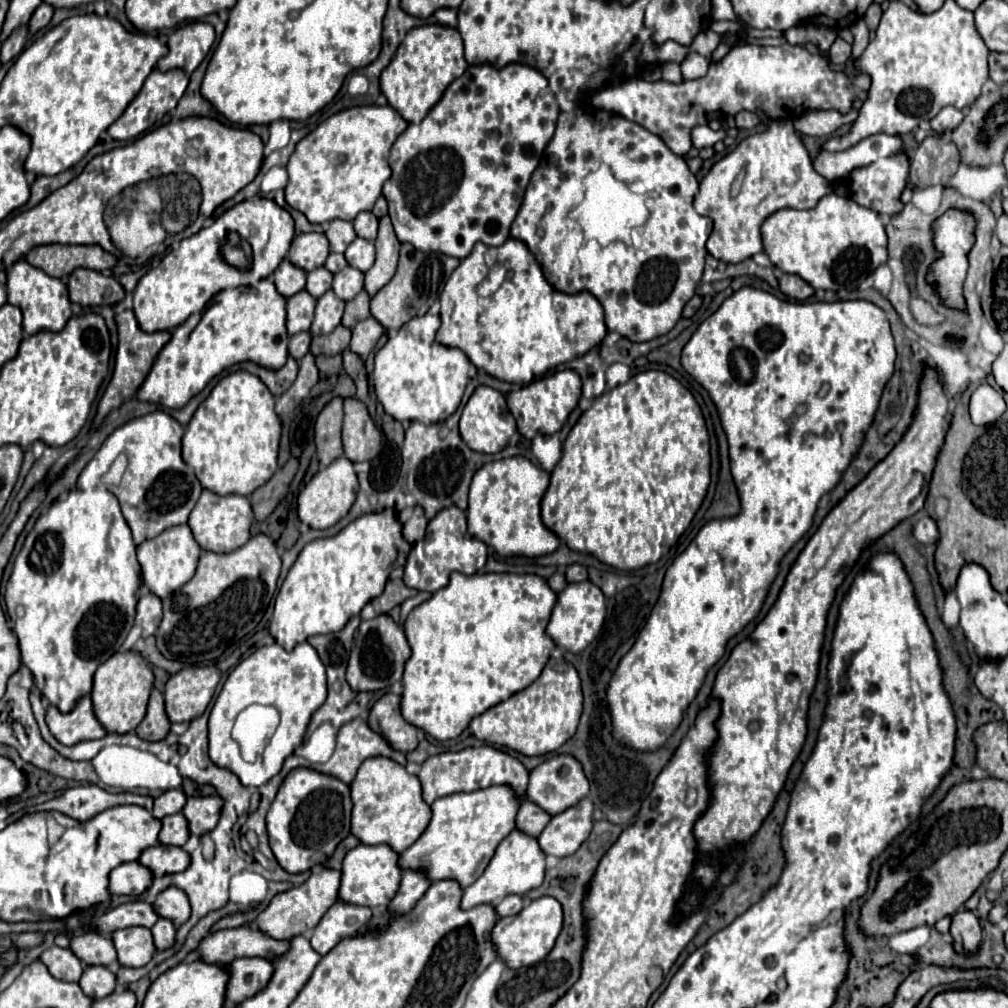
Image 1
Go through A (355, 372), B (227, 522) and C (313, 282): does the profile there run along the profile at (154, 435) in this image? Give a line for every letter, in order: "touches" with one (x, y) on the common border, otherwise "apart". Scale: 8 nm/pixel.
A: apart
B: touches (194, 505)
C: apart

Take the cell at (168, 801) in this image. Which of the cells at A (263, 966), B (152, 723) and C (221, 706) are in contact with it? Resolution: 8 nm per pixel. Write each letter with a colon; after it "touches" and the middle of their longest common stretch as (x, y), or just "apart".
A: apart
B: apart
C: apart

